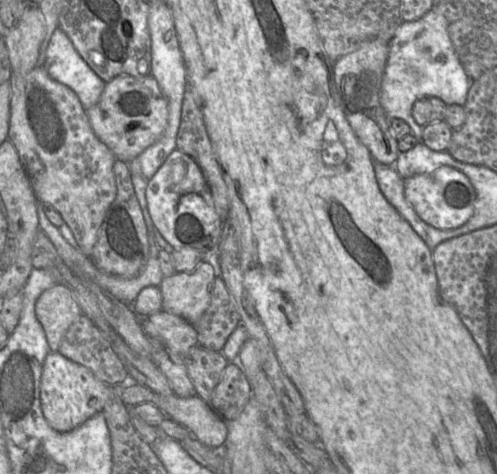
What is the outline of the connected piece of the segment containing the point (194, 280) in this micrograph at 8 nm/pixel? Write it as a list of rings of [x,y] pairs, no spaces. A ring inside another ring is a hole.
[[[202,261],[190,272],[175,272],[159,285],[162,311],[177,315],[195,325],[210,302],[210,291],[219,264]]]

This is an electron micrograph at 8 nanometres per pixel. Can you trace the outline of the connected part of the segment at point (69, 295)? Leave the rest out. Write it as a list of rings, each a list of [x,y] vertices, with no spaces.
[[[57,283],[37,299],[35,315],[44,329],[50,352],[53,352],[58,350],[66,331],[82,315],[82,311],[72,290]]]

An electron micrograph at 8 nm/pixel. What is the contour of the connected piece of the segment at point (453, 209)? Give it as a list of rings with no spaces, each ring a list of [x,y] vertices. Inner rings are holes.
[[[441,166],[431,173],[404,179],[404,195],[424,222],[440,230],[452,230],[464,225],[473,215],[476,201],[476,192],[470,180],[450,166]]]

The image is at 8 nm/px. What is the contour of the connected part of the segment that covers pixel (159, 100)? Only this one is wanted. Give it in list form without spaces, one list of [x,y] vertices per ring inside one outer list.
[[[119,75],[105,83],[98,102],[87,109],[86,114],[99,140],[117,159],[129,162],[164,133],[168,121],[168,102],[152,75]]]

